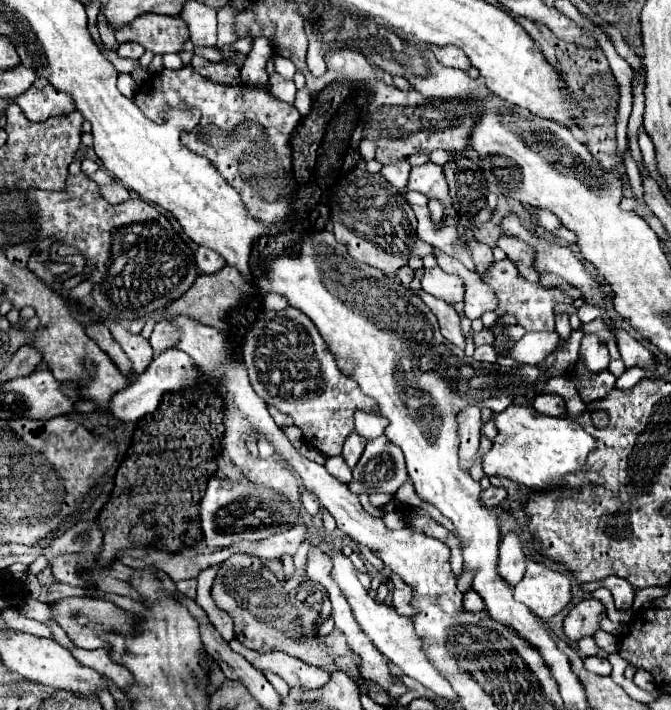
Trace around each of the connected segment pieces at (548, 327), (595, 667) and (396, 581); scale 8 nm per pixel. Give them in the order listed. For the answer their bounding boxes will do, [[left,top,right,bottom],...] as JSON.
[[482,261,558,331],[584,657,612,675],[390,573,412,615]]

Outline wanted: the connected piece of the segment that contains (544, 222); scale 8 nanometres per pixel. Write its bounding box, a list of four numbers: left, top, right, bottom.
[538,209,562,231]

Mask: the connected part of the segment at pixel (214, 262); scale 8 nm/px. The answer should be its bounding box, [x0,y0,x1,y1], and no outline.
[198,247,226,273]

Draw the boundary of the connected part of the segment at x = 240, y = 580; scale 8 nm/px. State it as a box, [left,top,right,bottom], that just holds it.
[212,553,360,679]

